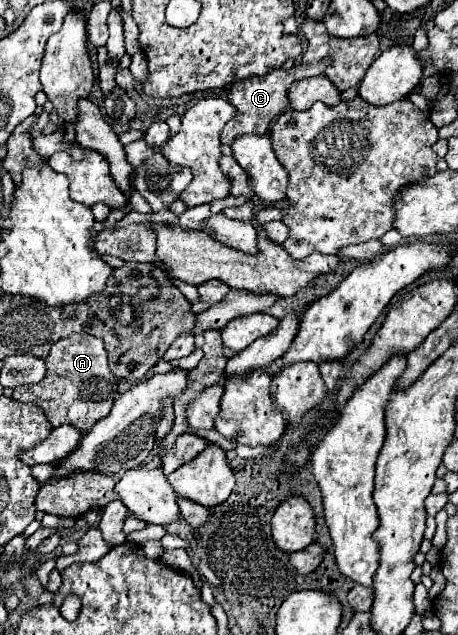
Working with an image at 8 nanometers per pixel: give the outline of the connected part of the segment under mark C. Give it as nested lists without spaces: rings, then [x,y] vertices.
[[[315,61],[311,65],[307,63],[297,63],[293,69],[273,69],[269,71],[265,77],[247,77],[243,81],[237,81],[233,85],[233,89],[229,91],[227,99],[229,103],[235,107],[235,117],[231,121],[227,121],[227,125],[221,131],[221,143],[223,145],[231,145],[231,141],[235,141],[235,137],[239,135],[247,135],[247,133],[255,133],[255,135],[265,135],[269,131],[271,121],[281,115],[287,109],[287,87],[297,81],[297,79],[305,79],[305,77],[313,77],[313,75],[321,75],[323,69],[327,67],[327,61]]]

